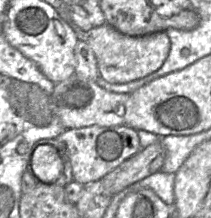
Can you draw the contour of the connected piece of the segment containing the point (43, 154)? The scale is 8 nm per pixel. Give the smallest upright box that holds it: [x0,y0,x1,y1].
[30,145,63,184]

